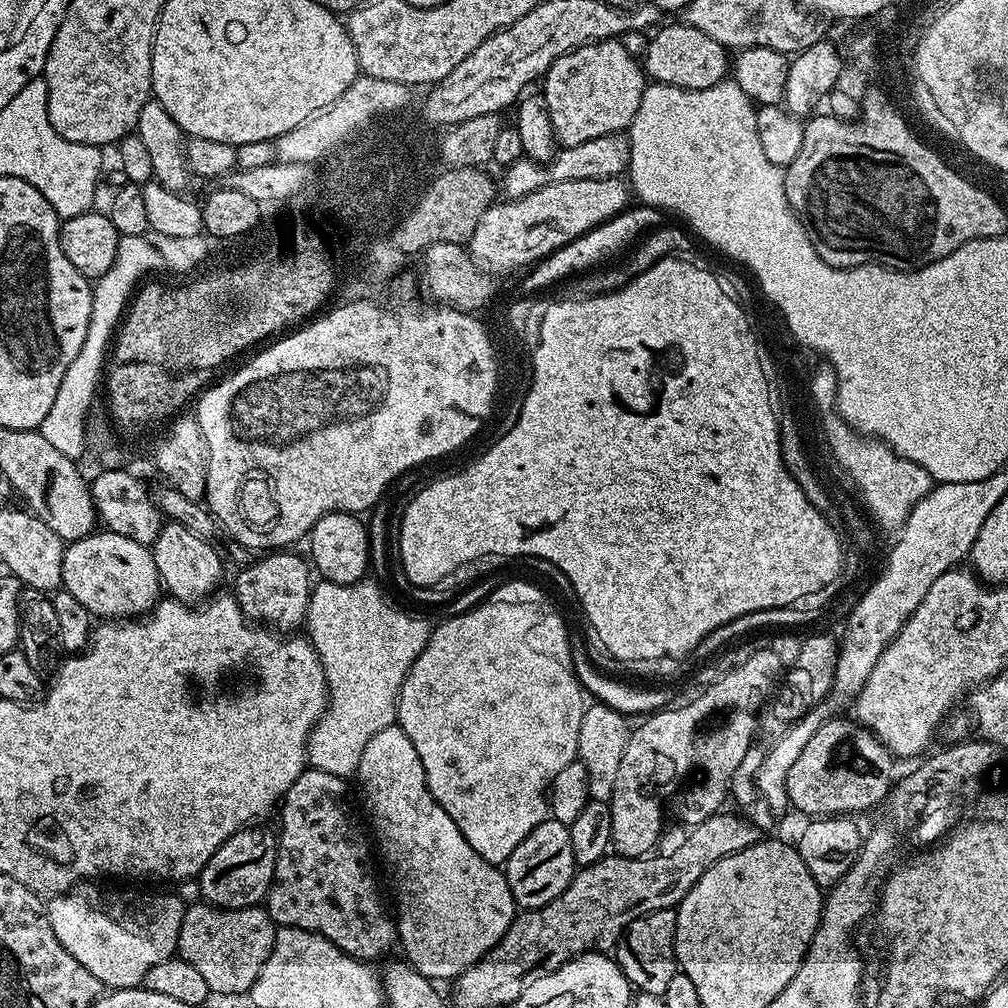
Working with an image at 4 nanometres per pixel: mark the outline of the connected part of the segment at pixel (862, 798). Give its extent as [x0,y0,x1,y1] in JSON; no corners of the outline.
[786,719,894,818]

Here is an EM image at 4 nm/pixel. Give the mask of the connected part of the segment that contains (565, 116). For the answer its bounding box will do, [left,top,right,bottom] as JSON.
[542,38,646,148]

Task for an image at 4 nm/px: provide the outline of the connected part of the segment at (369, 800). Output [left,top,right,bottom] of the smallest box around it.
[354,726,518,982]

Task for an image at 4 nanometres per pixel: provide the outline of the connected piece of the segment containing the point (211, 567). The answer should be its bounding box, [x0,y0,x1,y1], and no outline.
[152,521,222,604]

